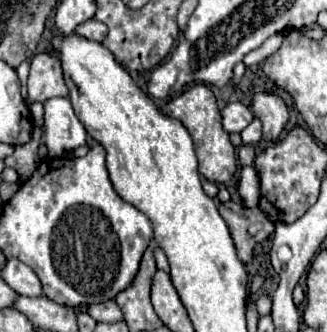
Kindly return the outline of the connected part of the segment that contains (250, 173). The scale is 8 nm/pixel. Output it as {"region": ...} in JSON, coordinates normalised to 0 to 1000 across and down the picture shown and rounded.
{"region":[[[743,500],[737,506],[737,536],[731,536],[731,584],[743,596],[743,614],[774,627],[792,608],[792,536],[774,500]]]}

